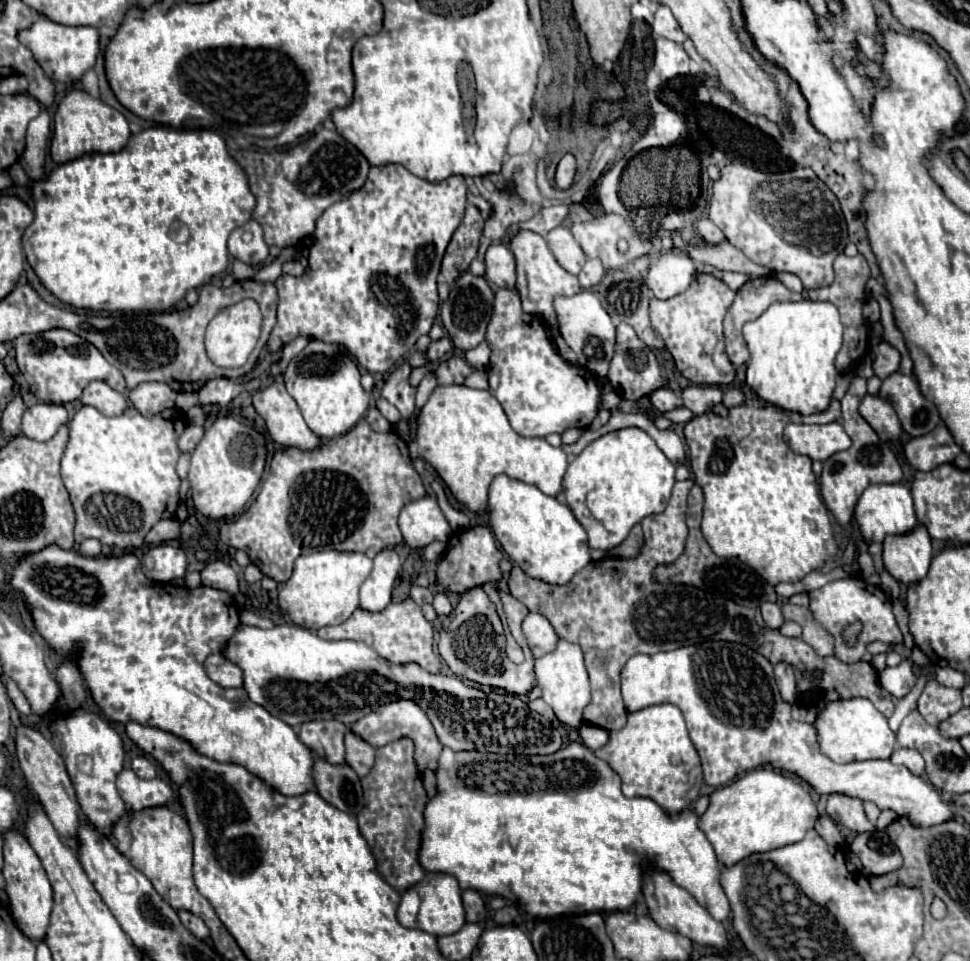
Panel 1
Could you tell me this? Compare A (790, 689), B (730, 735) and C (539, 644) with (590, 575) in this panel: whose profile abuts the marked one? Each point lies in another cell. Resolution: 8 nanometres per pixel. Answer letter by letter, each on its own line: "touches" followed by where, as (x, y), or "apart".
A: touches (789, 665)
B: touches (685, 646)
C: touches (548, 622)

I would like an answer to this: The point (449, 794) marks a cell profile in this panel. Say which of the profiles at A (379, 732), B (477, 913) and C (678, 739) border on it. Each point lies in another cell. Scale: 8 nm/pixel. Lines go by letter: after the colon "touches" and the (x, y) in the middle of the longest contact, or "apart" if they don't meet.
A: touches (438, 759)
B: touches (474, 890)
C: touches (637, 796)

